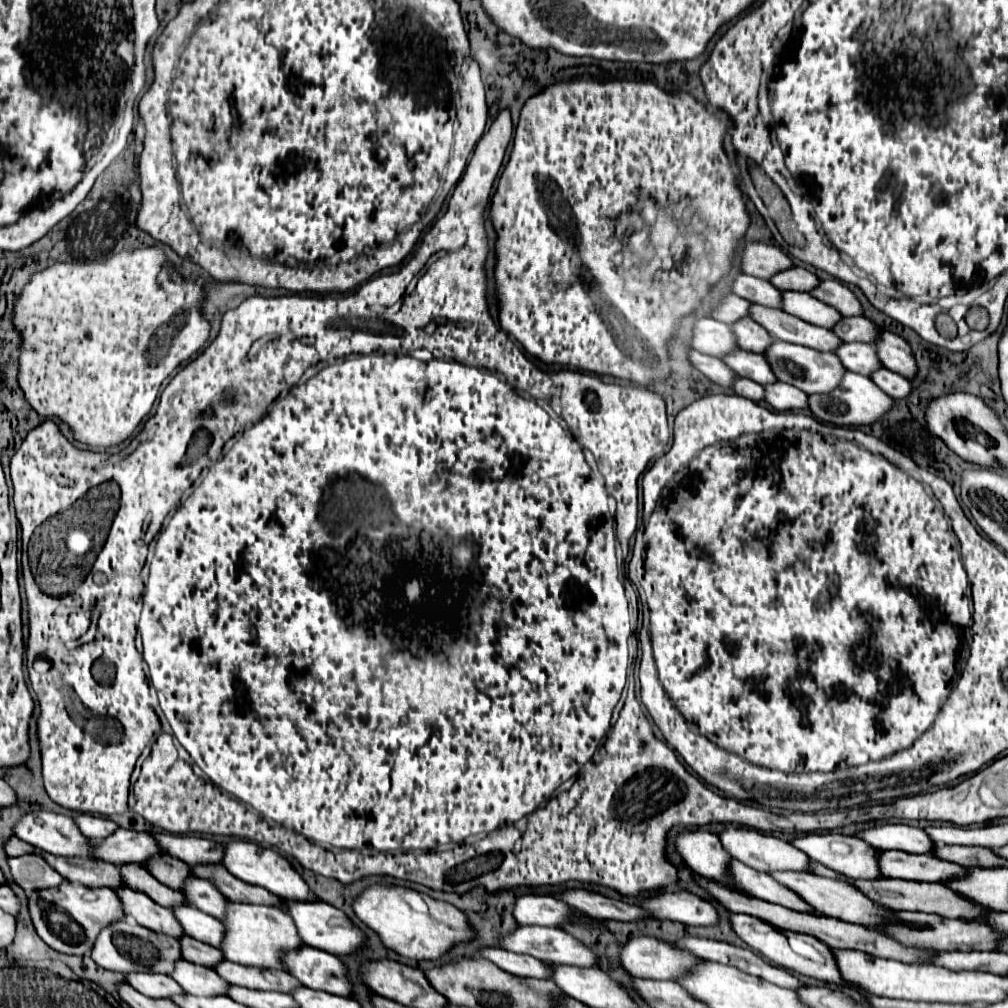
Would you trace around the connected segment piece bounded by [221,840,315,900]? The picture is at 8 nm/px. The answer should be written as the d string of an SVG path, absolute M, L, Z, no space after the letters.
M231 840L231 842L225 842L223 848L225 848L225 852L223 852L221 864L225 864L225 868L239 880L253 884L253 886L261 886L269 892L275 892L275 896L279 896L283 900L315 900L313 894L309 892L307 884L303 882L303 878L291 868L291 864L277 850L263 848L255 842L247 842L247 840Z

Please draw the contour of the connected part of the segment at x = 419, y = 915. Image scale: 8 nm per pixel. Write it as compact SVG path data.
M373 884L365 888L353 900L353 912L379 936L385 948L391 948L405 958L435 960L445 954L455 942L465 942L471 938L471 928L465 914L453 904L433 900L427 894L401 886Z

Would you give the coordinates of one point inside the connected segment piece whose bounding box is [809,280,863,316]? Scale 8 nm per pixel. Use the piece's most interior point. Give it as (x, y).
(832, 292)

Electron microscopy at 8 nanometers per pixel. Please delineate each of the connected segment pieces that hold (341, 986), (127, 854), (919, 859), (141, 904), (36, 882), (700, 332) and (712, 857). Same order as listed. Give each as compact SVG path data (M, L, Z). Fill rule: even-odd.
M301 946L285 953L284 960L285 972L295 976L303 986L337 996L351 994L347 968L333 954L311 946Z
M117 828L111 836L99 840L91 858L105 860L111 864L127 864L127 862L145 862L149 856L159 854L157 842L149 832L135 832Z
M899 850L877 852L877 866L883 878L903 878L915 882L941 882L959 878L965 868L939 860L931 854L909 854Z
M115 888L117 898L121 900L123 912L127 918L135 920L141 926L153 928L157 932L165 932L173 938L179 938L183 934L183 928L179 926L179 922L173 918L171 910L161 908L159 904L155 904L149 896L135 892L131 888Z
M25 854L25 856L17 856L17 858L9 858L7 864L11 868L13 882L19 884L27 892L37 890L37 888L55 888L57 884L65 882L65 878L61 878L61 874L57 874L37 854Z
M695 318L695 326L693 326L693 336L689 340L689 346L711 354L711 356L723 356L731 350L737 350L737 342L735 336L731 332L731 328L723 322L717 322L713 318Z
M683 830L677 834L673 844L685 864L697 874L731 886L725 870L725 864L731 860L731 856L725 852L715 834L707 830Z

